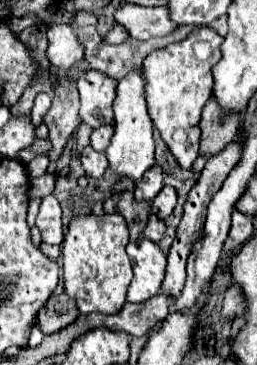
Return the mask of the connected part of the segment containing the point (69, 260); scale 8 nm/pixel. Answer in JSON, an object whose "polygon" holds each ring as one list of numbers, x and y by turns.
{"polygon":[[121,214,81,216,69,224,65,240,63,240,63,284,65,284,65,294,75,300,81,314,85,314,85,316,91,312,117,314,123,308,127,288,133,280,133,268,131,268,129,256,125,252,127,242,129,242,129,230,127,230,125,218]]}

